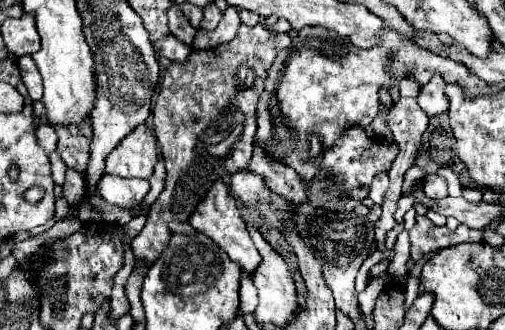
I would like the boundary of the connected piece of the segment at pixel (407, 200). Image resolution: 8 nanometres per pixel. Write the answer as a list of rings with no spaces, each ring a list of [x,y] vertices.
[[[414,194],[404,195],[398,201],[397,210],[394,214],[394,218],[397,223],[403,223],[403,217],[407,211],[414,207],[415,196]]]

